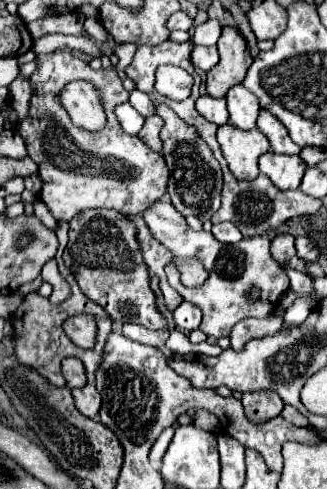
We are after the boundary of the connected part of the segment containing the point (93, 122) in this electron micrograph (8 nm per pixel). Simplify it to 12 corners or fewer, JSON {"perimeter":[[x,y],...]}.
{"perimeter":[[87,81],[61,91],[71,121],[101,131],[105,113],[99,91]]}

